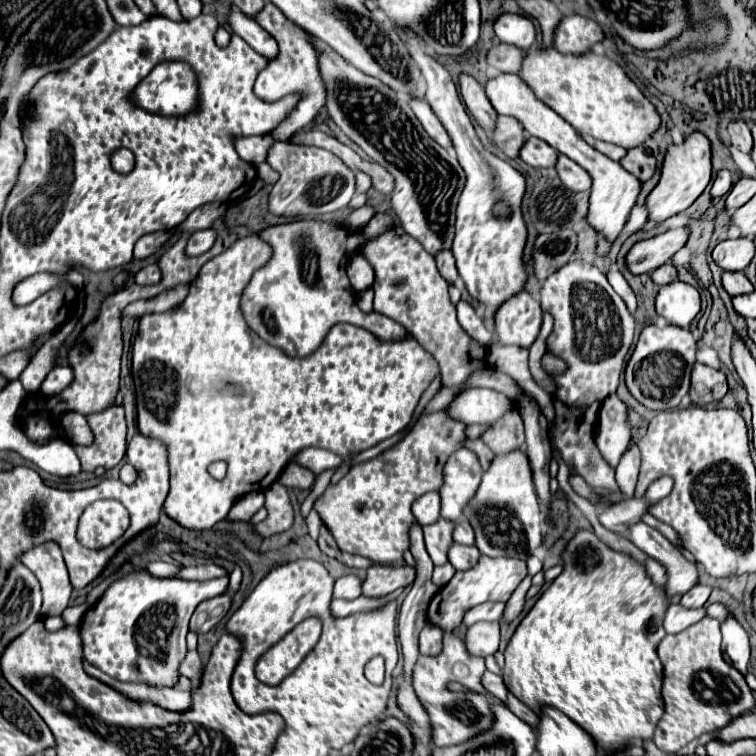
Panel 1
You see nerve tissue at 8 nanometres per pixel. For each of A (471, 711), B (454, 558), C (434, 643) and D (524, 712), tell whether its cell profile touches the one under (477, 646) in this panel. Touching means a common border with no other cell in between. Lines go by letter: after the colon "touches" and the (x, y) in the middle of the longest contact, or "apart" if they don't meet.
A: touches (471, 652)
B: apart
C: apart
D: apart

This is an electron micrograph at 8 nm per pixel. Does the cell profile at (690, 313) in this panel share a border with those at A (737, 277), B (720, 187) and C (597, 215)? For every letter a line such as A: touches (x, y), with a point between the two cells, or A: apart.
A: apart
B: apart
C: apart

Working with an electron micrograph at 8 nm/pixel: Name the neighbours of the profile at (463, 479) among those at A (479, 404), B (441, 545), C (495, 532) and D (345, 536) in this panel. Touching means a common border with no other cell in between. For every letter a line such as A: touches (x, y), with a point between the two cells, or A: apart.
A: apart
B: touches (447, 518)
C: touches (472, 495)
D: touches (443, 466)

